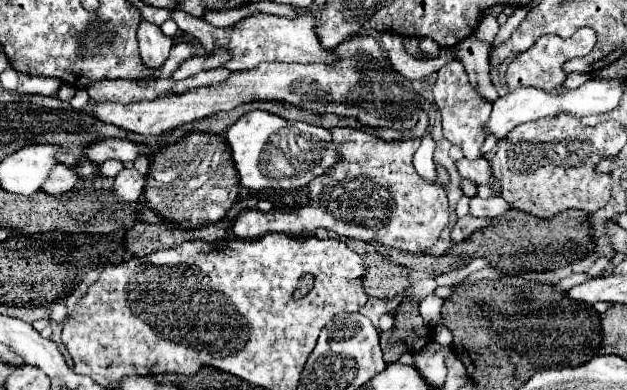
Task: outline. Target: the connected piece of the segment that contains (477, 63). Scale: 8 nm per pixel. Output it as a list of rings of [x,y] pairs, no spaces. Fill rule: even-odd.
[[[472,34],[470,38],[462,40],[456,46],[456,56],[464,64],[468,76],[470,76],[470,82],[474,84],[478,94],[484,94],[488,102],[494,102],[498,98],[498,92],[492,86],[490,76],[486,76],[486,74],[490,74],[490,62],[488,62],[490,46],[488,46],[488,42],[480,42]]]

